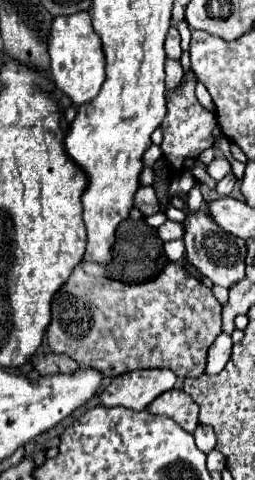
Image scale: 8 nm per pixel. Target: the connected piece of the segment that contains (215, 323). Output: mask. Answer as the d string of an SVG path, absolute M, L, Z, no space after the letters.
M170 263L166 271L146 283L122 283L94 277L84 273L78 265L52 299L52 321L46 329L46 339L54 353L70 355L80 367L98 367L104 377L116 377L134 369L170 369L180 379L186 379L204 373L206 353L222 333L220 313L222 305L214 299L212 289L176 263Z

